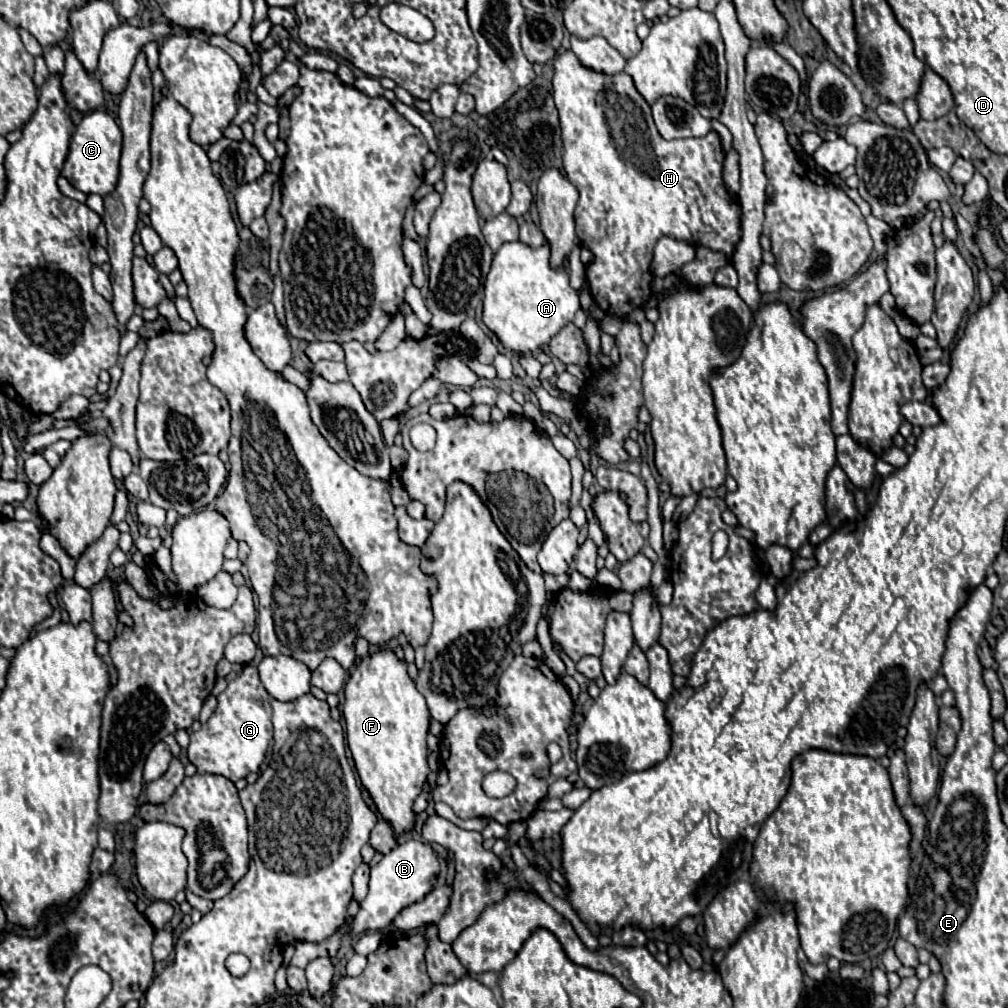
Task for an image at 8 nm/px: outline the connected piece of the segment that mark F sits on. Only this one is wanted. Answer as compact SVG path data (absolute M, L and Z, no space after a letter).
M389 647L377 649L375 653L363 657L359 665L351 671L351 677L345 685L345 703L343 703L343 717L345 717L345 735L347 745L351 749L355 769L361 777L361 783L367 787L369 795L375 801L377 811L383 819L387 819L395 827L395 835L409 831L415 823L413 801L423 789L423 783L429 775L427 767L427 733L429 733L429 709L425 697L415 689L413 679L407 673L407 661L397 657L395 651Z

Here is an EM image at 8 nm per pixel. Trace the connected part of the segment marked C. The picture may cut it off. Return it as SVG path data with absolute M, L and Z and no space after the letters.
M105 111L85 113L71 137L69 153L67 153L65 165L61 169L61 175L75 189L79 189L83 193L97 193L103 197L103 195L111 193L117 185L119 155L121 155L121 129L115 125L115 119Z

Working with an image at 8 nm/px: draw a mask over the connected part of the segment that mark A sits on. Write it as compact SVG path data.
M511 241L501 245L497 255L493 257L491 271L485 281L485 297L483 297L483 323L499 337L499 341L513 351L529 353L541 345L547 345L549 339L559 333L567 323L575 319L575 313L581 309L581 291L573 289L569 283L569 265L561 263L557 269L549 263L551 245L543 243L541 247L529 247L521 241Z

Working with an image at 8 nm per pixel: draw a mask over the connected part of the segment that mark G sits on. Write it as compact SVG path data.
M245 665L241 675L227 683L227 689L217 695L217 707L209 721L195 733L191 733L191 745L187 749L189 761L197 767L197 773L223 775L229 781L239 781L247 773L257 773L265 759L267 745L273 737L271 705L265 687L259 681L257 667Z

